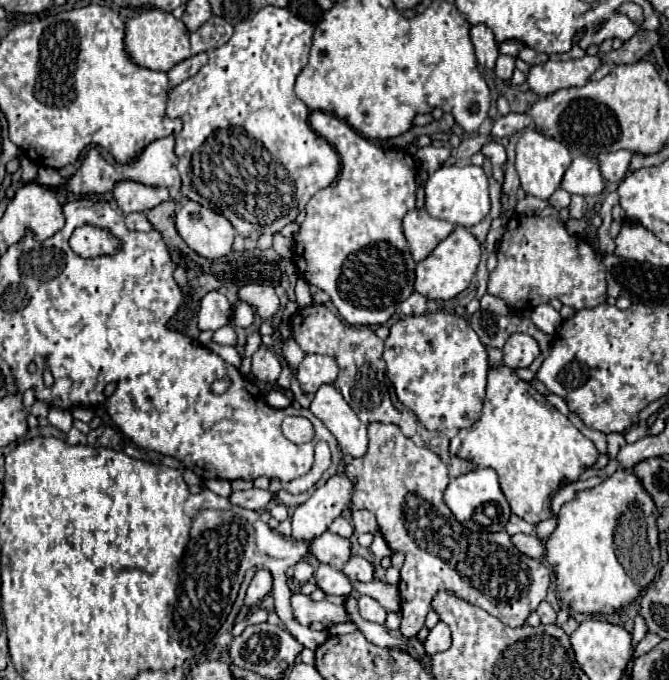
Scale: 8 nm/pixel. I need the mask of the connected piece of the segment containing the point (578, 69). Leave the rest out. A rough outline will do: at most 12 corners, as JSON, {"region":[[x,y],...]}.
{"region":[[598,56],[548,60],[530,68],[528,86],[544,98],[560,88],[584,86]]}

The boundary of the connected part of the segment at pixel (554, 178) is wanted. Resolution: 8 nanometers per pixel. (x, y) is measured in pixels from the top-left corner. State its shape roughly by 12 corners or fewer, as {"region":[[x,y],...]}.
{"region":[[536,130],[516,144],[526,194],[548,200],[572,158]]}

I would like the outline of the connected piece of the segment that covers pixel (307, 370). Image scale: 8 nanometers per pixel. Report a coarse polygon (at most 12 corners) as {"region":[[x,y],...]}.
{"region":[[308,354],[298,366],[304,394],[316,394],[320,386],[334,384],[336,360]]}

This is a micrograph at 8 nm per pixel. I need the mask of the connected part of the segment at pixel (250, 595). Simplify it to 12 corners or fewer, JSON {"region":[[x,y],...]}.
{"region":[[258,570],[244,606],[254,608],[272,588],[272,574]]}

